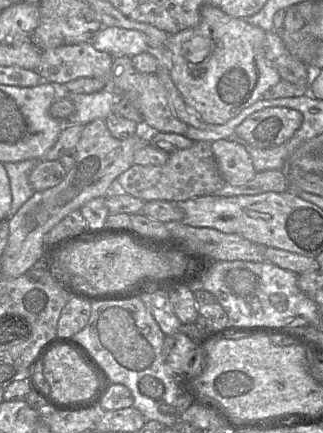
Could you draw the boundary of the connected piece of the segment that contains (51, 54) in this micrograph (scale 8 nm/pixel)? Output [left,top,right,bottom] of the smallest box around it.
[36,42,116,94]

